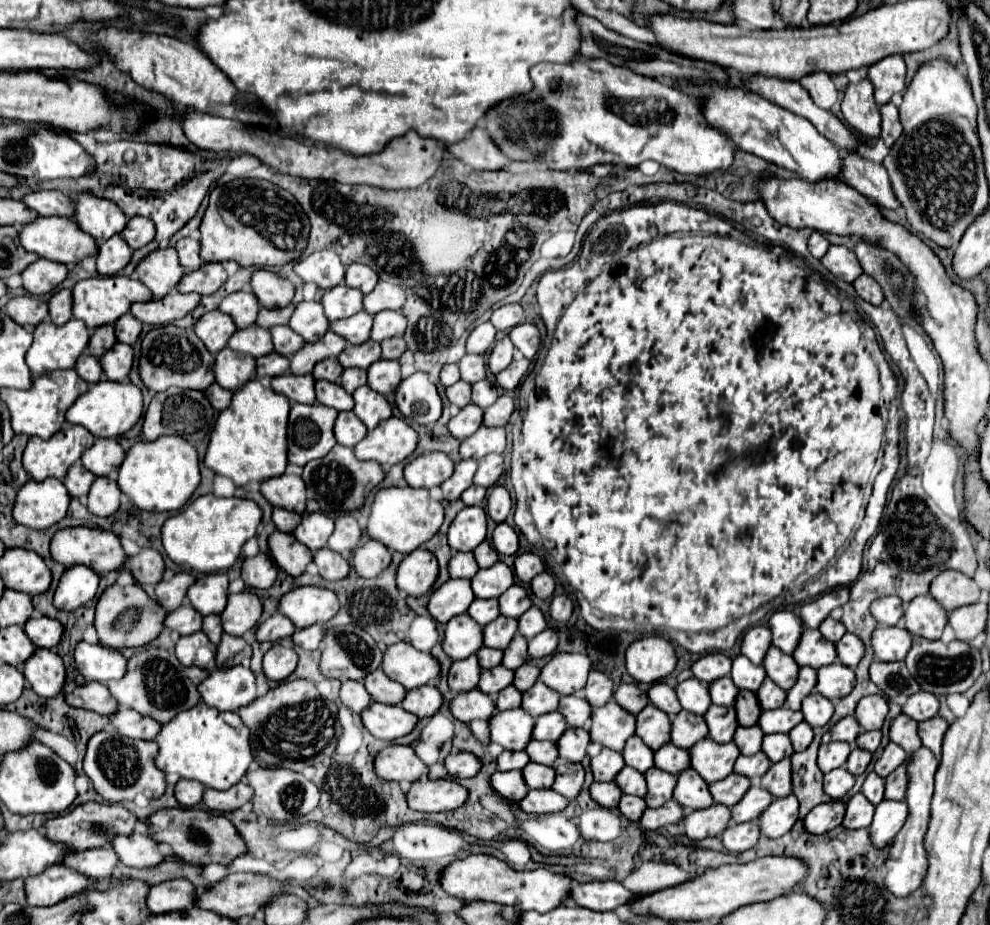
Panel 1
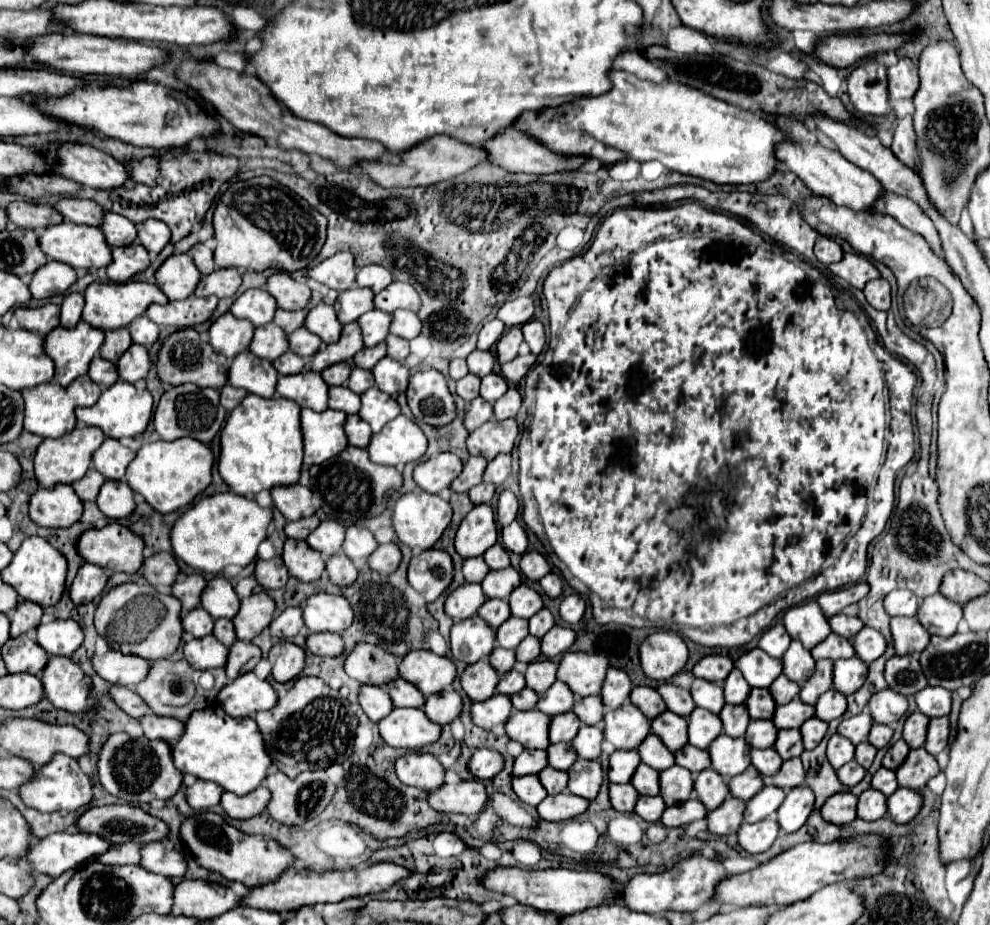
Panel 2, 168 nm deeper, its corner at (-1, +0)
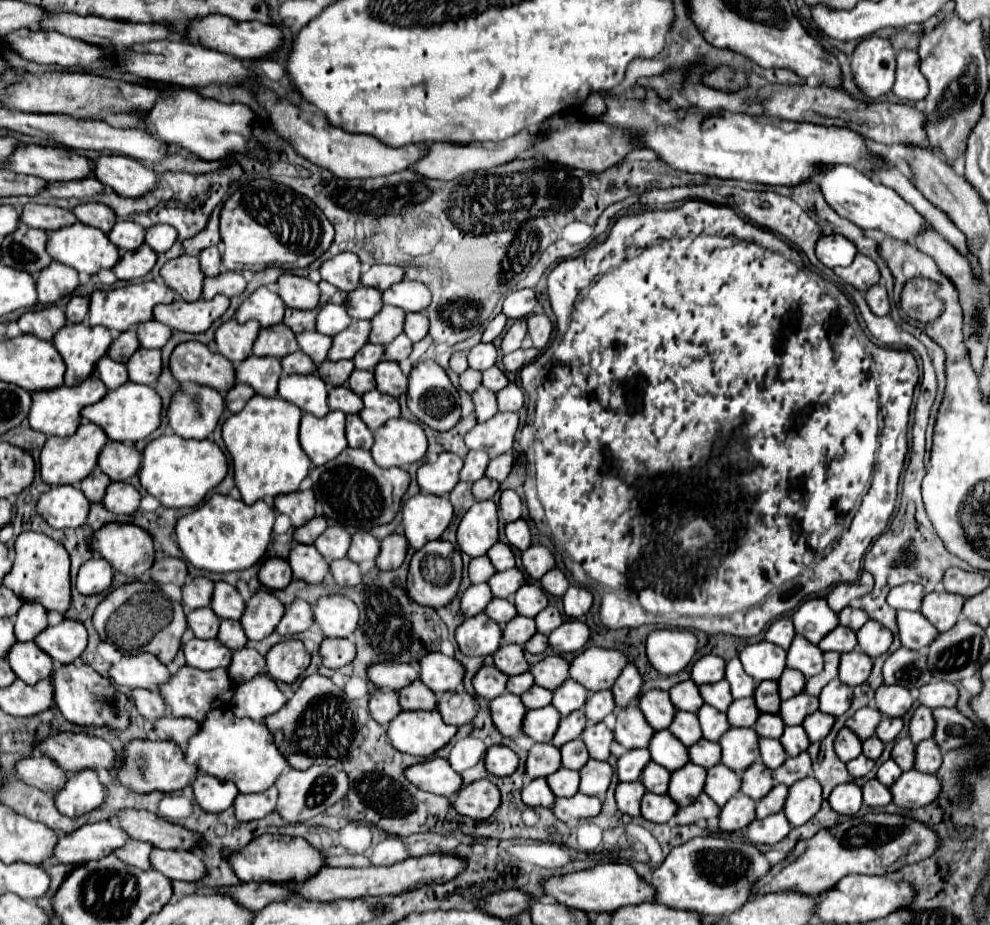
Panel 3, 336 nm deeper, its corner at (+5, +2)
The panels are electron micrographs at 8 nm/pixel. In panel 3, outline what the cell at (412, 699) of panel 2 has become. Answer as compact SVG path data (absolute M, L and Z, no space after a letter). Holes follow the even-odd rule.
M420 680L406 686L406 690L400 690L400 706L404 710L434 710L436 704L436 694Z

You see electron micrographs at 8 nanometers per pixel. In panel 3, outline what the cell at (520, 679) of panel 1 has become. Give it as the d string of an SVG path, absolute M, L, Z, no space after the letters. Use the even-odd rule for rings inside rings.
M556 654L546 656L544 660L540 660L530 668L536 684L548 690L556 690L558 686L562 686L562 682L568 678L568 670L570 670L570 662L566 662Z

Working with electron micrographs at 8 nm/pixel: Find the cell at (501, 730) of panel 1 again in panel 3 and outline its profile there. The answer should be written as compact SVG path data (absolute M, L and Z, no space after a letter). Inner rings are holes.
M554 706L528 710L524 718L524 734L536 742L552 742L562 716Z

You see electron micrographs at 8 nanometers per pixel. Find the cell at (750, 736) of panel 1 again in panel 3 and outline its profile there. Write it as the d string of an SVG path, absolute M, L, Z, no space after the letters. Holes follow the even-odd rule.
M760 714L758 722L754 724L754 730L764 738L780 738L784 730L784 722L780 714Z

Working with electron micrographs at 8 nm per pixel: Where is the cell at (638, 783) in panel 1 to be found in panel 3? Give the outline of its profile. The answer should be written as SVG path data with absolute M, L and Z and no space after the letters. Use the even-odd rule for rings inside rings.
M650 762L646 766L646 770L642 772L642 784L646 786L648 792L654 794L666 794L668 792L668 782L670 782L670 770L666 770L664 766Z

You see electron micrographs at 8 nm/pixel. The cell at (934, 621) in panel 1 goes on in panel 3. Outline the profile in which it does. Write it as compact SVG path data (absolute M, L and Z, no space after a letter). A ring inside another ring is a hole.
M930 592L924 596L922 614L940 630L950 630L962 612L964 596L950 594L950 592Z

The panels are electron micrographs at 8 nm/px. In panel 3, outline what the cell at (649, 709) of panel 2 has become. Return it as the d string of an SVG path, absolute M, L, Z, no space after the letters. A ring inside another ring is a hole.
M650 690L640 698L640 710L654 730L666 730L676 714L670 694L664 690Z

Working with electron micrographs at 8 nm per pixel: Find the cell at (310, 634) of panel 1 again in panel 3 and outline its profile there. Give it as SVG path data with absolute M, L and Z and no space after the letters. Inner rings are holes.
M324 638L320 646L320 656L326 668L342 668L354 660L356 646L350 638Z

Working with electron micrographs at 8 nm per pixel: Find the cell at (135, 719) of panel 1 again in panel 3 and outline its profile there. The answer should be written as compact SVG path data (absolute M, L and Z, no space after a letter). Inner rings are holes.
M164 716L154 722L154 732L160 740L174 740L182 750L188 746L188 740L200 730L200 724L190 718Z

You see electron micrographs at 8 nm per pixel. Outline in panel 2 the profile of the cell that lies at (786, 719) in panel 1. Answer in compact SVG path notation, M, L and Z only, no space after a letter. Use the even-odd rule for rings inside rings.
M792 700L784 706L776 706L776 712L774 712L774 726L778 730L782 728L800 728L804 720L812 718L814 716L814 706L806 706L806 704L800 704L800 700Z

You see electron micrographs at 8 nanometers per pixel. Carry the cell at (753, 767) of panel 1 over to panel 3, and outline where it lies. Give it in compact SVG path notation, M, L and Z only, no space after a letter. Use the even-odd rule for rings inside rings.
M760 738L760 758L762 762L774 770L778 766L784 764L784 760L788 758L786 750L782 748L782 742L780 740L770 740L770 738Z

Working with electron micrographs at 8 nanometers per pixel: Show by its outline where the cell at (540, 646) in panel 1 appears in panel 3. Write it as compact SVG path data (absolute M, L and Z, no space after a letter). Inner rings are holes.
M570 620L570 622L564 622L560 628L556 628L548 636L548 640L550 640L550 648L558 654L580 652L590 640L590 628L580 620Z

